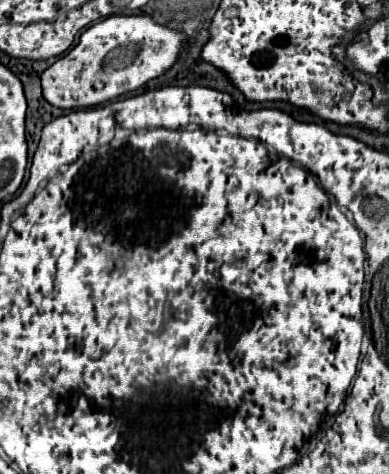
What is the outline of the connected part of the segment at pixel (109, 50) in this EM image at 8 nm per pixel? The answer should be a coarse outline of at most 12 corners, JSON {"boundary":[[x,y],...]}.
{"boundary":[[112,16],[40,74],[54,108],[90,108],[174,66],[188,36]]}

